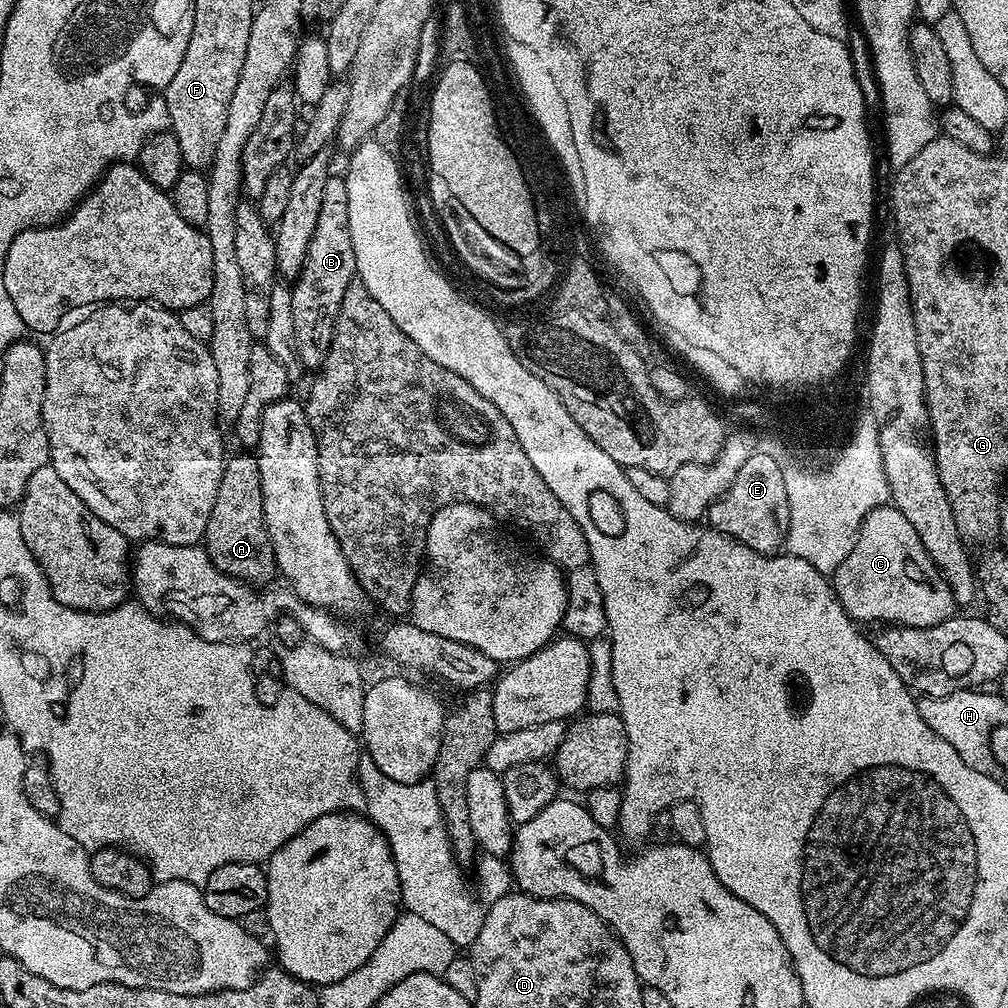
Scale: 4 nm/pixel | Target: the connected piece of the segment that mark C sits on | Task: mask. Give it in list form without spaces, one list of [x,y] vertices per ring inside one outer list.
[[[893,506],[870,510],[860,524],[854,542],[854,550],[831,573],[830,583],[836,590],[836,596],[853,620],[875,626],[899,626],[902,628],[929,628],[946,622],[957,611],[958,605],[938,566],[922,546],[922,541],[905,515]]]

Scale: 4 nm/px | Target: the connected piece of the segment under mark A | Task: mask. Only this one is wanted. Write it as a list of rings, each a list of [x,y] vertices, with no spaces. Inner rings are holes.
[[[248,450],[241,453],[225,459],[222,482],[218,482],[218,498],[214,498],[214,510],[210,510],[210,522],[206,522],[202,547],[222,574],[244,584],[268,586],[275,581],[272,579],[277,579],[278,569],[262,506],[260,458]]]

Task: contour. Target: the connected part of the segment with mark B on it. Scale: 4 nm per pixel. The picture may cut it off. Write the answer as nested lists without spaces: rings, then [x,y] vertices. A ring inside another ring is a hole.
[[[332,174],[323,191],[322,208],[318,224],[306,250],[305,264],[300,276],[291,285],[294,298],[294,338],[298,338],[296,352],[305,369],[319,370],[330,350],[338,310],[342,306],[342,294],[346,286],[357,279],[354,242],[350,238],[350,194],[343,175]]]

